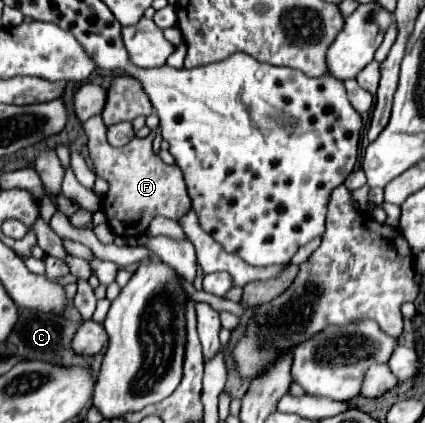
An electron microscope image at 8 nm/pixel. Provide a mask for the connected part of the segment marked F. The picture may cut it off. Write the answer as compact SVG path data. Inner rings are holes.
M92 117L86 121L84 131L88 137L88 153L94 163L94 173L108 181L108 193L102 199L102 211L106 213L114 235L140 237L148 231L148 225L154 217L160 215L178 221L192 209L180 169L176 165L166 165L158 155L154 155L152 139L160 132L159 127L146 139L132 139L124 147L112 147L108 143L108 127L104 125L102 117Z

